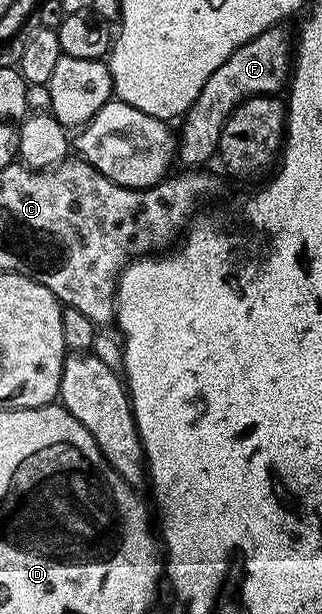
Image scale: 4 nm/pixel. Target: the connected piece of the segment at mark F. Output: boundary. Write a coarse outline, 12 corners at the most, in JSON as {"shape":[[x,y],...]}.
{"shape":[[275,26],[216,69],[181,117],[176,156],[202,166],[249,96],[287,87],[292,44]]}

